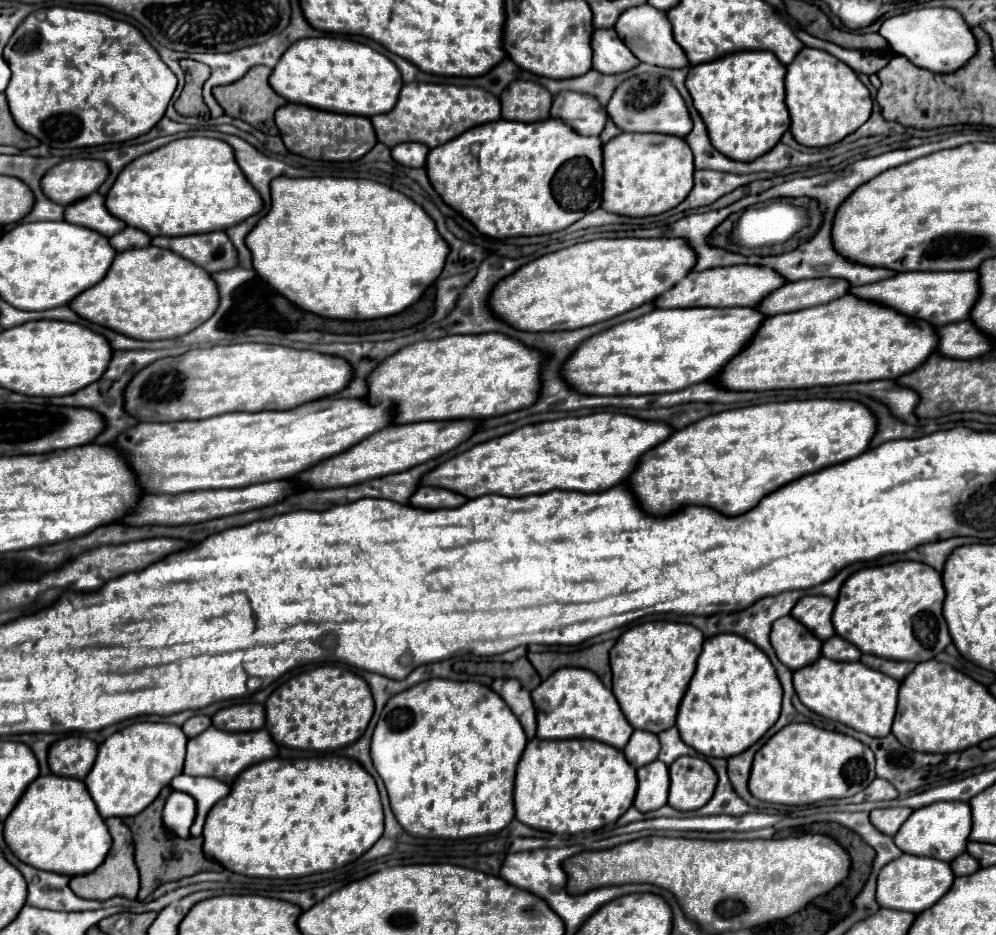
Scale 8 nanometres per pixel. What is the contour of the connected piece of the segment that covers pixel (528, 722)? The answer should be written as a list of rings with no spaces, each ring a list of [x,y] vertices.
[[[498,678],[492,682],[492,690],[498,692],[506,704],[512,708],[512,712],[518,716],[520,724],[524,726],[524,732],[528,738],[534,738],[536,734],[536,708],[532,704],[530,692],[522,688],[522,684],[514,678]]]

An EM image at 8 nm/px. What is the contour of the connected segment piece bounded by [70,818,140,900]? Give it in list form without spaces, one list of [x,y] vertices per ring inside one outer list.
[[[120,818],[106,820],[106,826],[108,826],[108,830],[110,830],[110,834],[114,838],[114,844],[112,844],[104,864],[98,866],[90,874],[70,878],[70,888],[72,888],[72,892],[76,896],[86,898],[86,900],[108,900],[108,898],[116,898],[116,896],[134,900],[138,896],[140,878],[138,878],[138,868],[136,868],[136,862],[134,862],[134,844],[132,844],[130,828]]]

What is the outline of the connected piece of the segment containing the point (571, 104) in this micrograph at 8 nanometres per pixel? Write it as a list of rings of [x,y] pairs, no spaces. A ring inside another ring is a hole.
[[[570,90],[558,92],[554,96],[550,114],[566,120],[566,124],[572,124],[572,128],[584,136],[600,136],[608,120],[606,110],[596,96]]]

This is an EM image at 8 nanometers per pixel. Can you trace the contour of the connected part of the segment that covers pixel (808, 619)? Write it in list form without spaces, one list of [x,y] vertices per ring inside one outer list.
[[[802,596],[802,600],[798,600],[792,608],[792,616],[806,624],[806,628],[810,628],[810,632],[814,632],[820,640],[828,640],[836,634],[830,622],[834,606],[836,602],[826,596]]]

